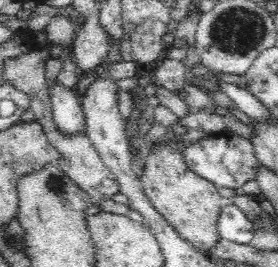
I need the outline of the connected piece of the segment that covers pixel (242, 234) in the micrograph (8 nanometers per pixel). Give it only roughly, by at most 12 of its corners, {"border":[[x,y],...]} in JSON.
{"border":[[232,201],[217,218],[221,238],[250,244],[255,227]]}

